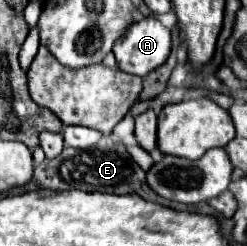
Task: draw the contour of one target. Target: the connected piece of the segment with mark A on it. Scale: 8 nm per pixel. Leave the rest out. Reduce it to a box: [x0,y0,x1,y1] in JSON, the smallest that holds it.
[113,16,171,76]

